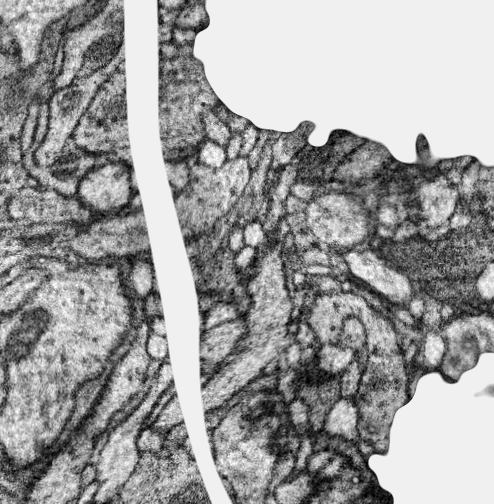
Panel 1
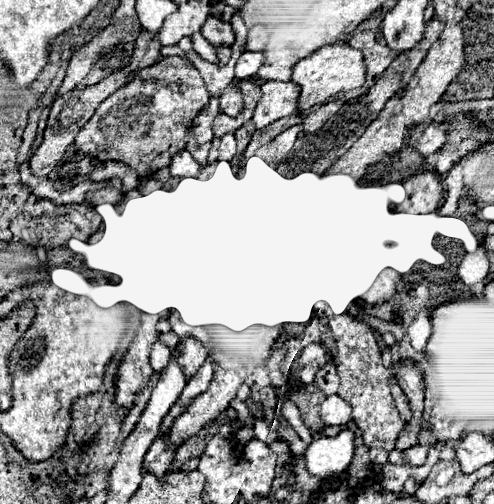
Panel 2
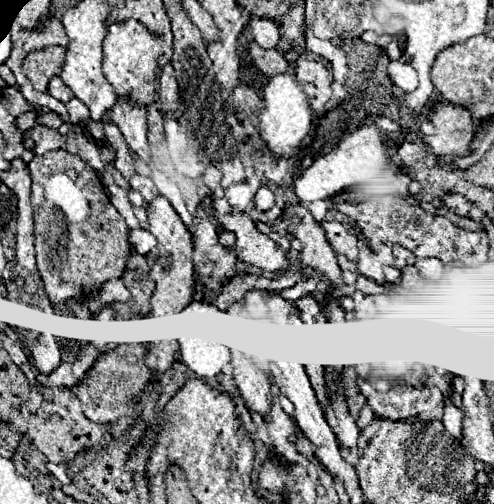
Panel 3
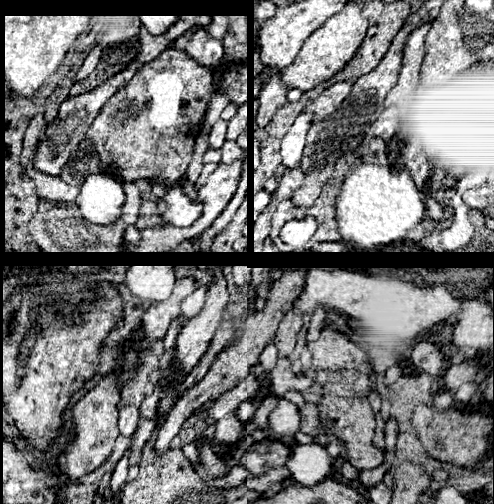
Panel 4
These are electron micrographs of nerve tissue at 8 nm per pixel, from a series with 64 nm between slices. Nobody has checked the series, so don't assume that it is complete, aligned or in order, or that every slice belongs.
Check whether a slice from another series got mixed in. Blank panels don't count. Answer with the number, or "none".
none

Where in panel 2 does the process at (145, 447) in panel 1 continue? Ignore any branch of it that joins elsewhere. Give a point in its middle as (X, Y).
(160, 459)

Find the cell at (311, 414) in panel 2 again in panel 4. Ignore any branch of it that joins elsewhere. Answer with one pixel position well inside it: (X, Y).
(311, 423)

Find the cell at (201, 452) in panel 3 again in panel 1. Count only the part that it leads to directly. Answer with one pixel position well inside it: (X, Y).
(80, 312)

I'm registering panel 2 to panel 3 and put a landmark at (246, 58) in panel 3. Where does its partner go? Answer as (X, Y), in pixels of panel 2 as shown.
(383, 158)

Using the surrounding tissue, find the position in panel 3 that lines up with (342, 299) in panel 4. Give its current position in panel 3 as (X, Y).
(332, 185)

